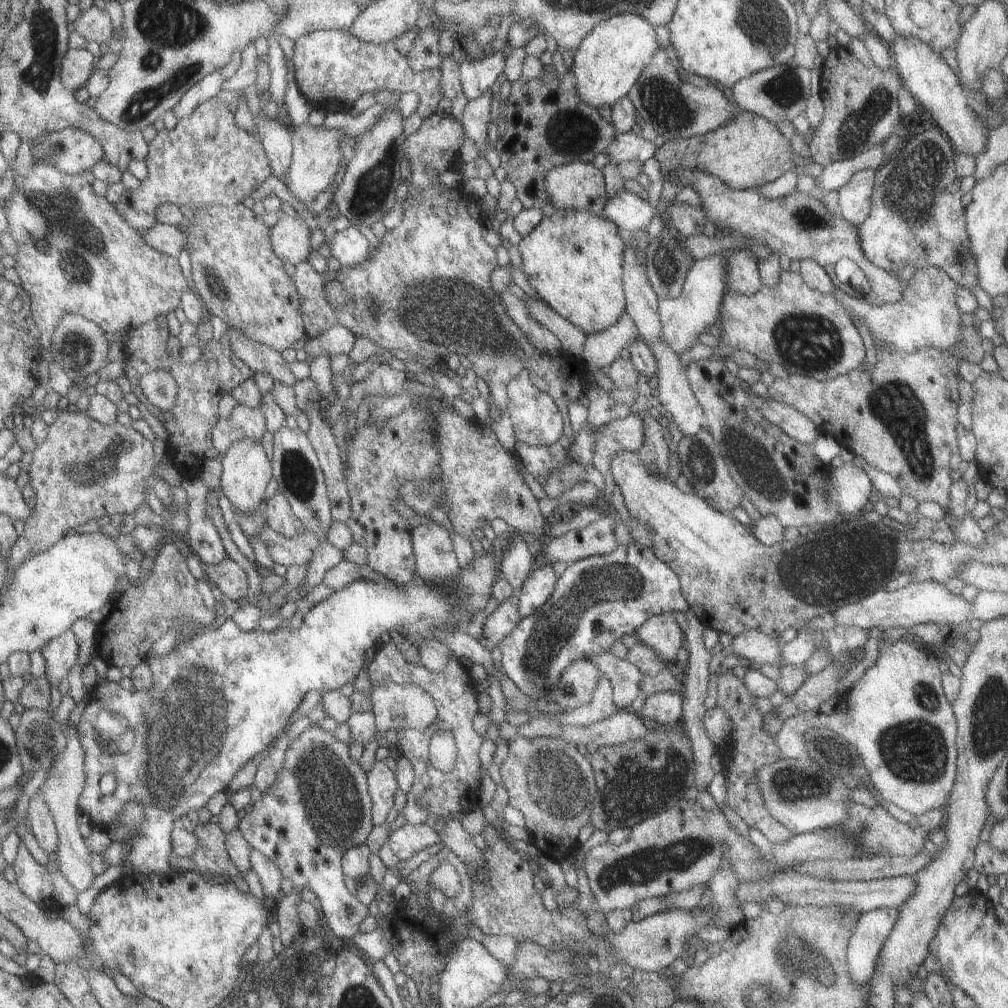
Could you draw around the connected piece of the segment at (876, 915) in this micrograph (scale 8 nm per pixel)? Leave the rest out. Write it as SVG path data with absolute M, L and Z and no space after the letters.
M881 907L859 914L846 946L848 977L867 984L874 973L883 941L897 920L899 907Z

